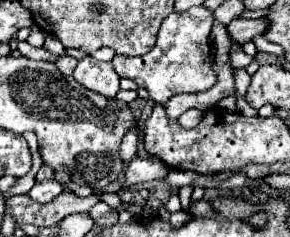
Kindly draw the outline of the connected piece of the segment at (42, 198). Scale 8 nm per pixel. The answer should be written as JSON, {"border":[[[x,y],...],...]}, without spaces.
{"border":[[[41,181],[41,183],[35,183],[33,185],[33,189],[27,193],[33,201],[37,201],[37,203],[49,203],[51,199],[55,199],[59,193],[63,191],[63,187],[61,187],[61,183],[57,183],[57,181]]]}

